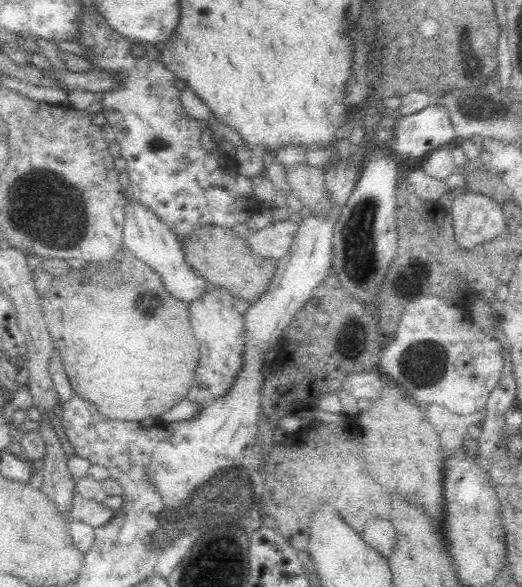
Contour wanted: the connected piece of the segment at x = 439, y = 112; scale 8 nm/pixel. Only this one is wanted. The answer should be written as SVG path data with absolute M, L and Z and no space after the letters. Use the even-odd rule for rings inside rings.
M433 101L409 116L400 115L394 128L393 141L384 143L386 150L404 158L418 158L451 144L456 138L447 108Z

